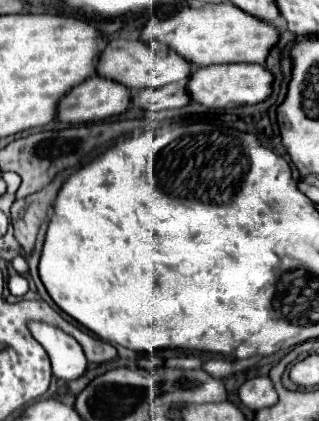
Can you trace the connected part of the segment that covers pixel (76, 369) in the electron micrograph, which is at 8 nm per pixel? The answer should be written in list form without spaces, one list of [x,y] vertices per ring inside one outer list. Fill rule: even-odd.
[[[32,322],[30,332],[48,352],[52,370],[58,378],[70,380],[70,378],[80,378],[84,374],[86,356],[80,344],[72,336],[68,336],[60,328],[54,328],[50,324],[40,324],[40,322]]]

